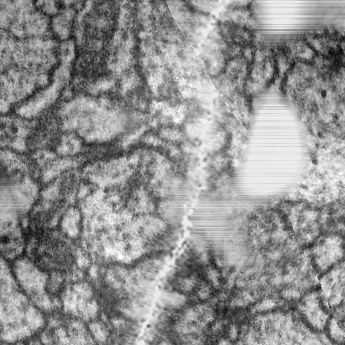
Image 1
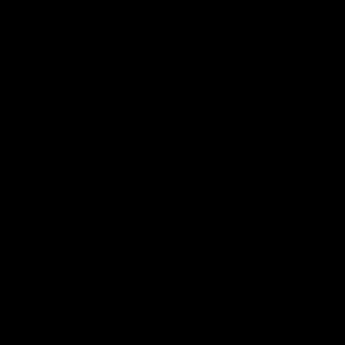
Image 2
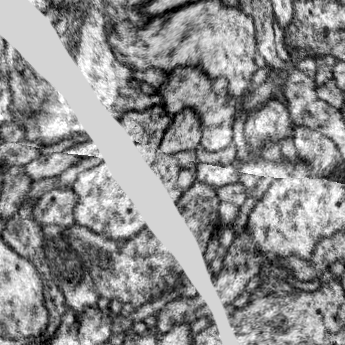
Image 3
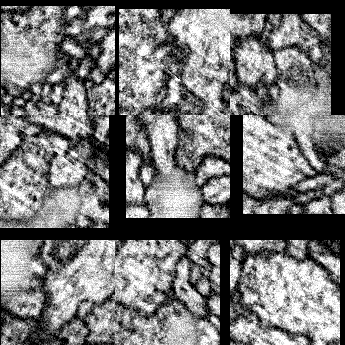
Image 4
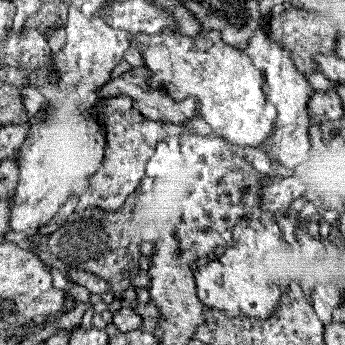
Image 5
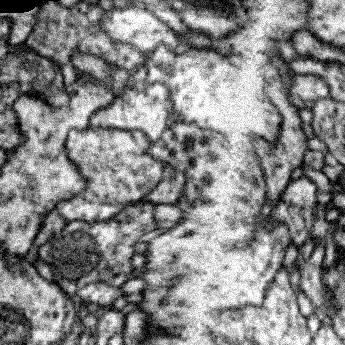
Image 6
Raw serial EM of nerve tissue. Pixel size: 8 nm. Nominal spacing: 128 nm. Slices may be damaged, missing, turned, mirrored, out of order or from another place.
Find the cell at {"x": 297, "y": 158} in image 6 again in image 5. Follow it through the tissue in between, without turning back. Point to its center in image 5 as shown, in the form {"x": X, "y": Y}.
{"x": 289, "y": 148}

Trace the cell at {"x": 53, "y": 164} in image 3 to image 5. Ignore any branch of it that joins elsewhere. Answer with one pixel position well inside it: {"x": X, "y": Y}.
{"x": 7, "y": 174}

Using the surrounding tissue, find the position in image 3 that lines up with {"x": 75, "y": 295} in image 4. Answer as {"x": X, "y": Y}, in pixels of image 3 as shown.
{"x": 72, "y": 170}

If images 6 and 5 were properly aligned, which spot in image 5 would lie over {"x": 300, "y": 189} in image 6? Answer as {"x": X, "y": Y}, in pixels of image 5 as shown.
{"x": 291, "y": 196}

